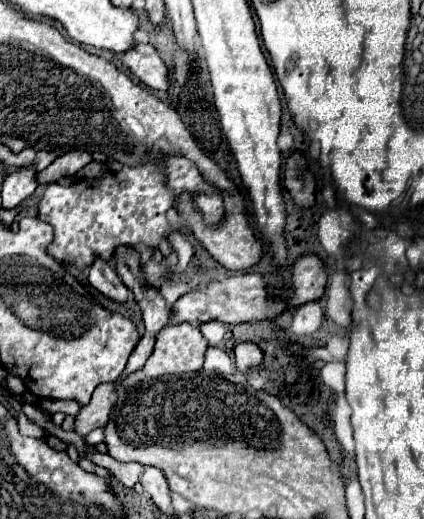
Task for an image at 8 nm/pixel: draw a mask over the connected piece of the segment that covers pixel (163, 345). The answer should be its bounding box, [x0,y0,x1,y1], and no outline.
[140,322,208,378]

